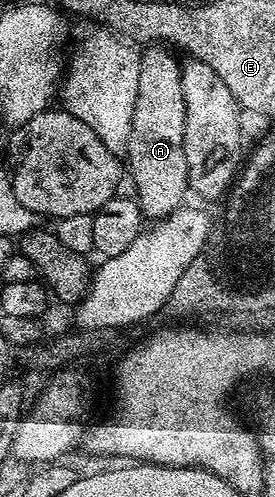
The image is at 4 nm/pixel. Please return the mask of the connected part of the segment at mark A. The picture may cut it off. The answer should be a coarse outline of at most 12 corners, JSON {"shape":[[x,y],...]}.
{"shape":[[141,55],[125,154],[146,219],[189,190],[181,65]]}

